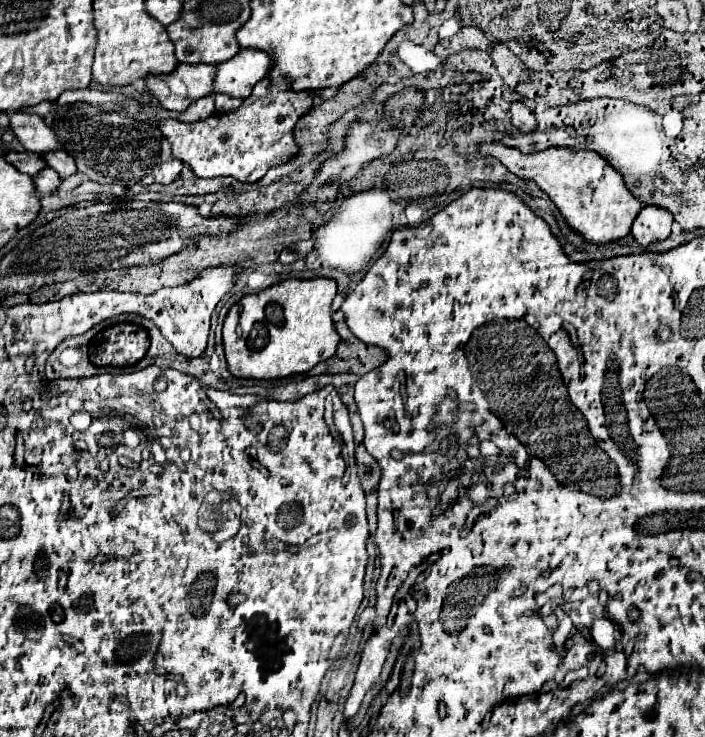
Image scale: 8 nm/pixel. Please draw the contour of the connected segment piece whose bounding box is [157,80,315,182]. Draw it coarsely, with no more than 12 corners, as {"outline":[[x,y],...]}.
{"outline":[[261,80],[233,112],[159,120],[199,178],[259,182],[299,154],[315,94]]}

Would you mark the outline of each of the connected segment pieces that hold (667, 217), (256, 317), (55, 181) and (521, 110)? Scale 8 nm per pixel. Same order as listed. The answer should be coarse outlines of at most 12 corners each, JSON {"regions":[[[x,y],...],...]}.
{"regions":[[[645,206],[631,234],[645,248],[671,234],[673,216],[659,206]],[[287,278],[231,306],[229,372],[275,380],[333,356],[337,282]],[[45,168],[35,176],[41,196],[55,192],[61,178],[53,168]],[[523,102],[509,108],[513,124],[521,132],[537,130],[533,112]]]}

